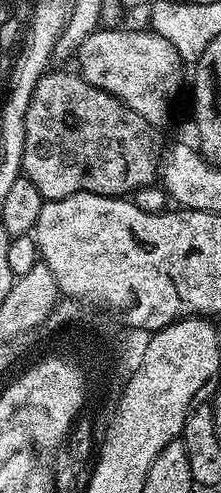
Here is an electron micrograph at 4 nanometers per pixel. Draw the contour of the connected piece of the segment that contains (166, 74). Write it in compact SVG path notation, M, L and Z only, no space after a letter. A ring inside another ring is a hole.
M100 28L91 33L89 40L81 44L77 55L78 73L89 84L121 99L152 128L160 128L171 118L175 97L183 86L185 62L170 40L155 34L152 29L121 29Z

